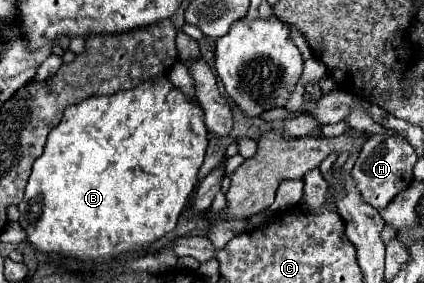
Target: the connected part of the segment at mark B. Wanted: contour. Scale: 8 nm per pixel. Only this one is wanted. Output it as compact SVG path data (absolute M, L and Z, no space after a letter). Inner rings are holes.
M162 77L156 81L144 81L134 89L120 91L120 93L114 93L110 97L86 97L82 103L66 107L62 121L50 131L44 153L34 161L34 169L32 169L32 175L28 179L28 185L26 185L24 201L18 205L18 209L20 209L20 221L18 223L28 233L28 241L38 251L44 251L51 257L60 258L62 256L62 259L78 261L79 264L84 264L92 259L108 259L108 257L114 257L114 255L126 253L126 251L144 249L152 241L160 239L162 235L166 235L168 231L172 231L176 227L180 211L184 209L188 195L192 193L192 189L196 185L198 169L204 161L206 147L208 147L208 129L204 125L202 107L190 95L186 95L182 89L174 87L168 77Z

